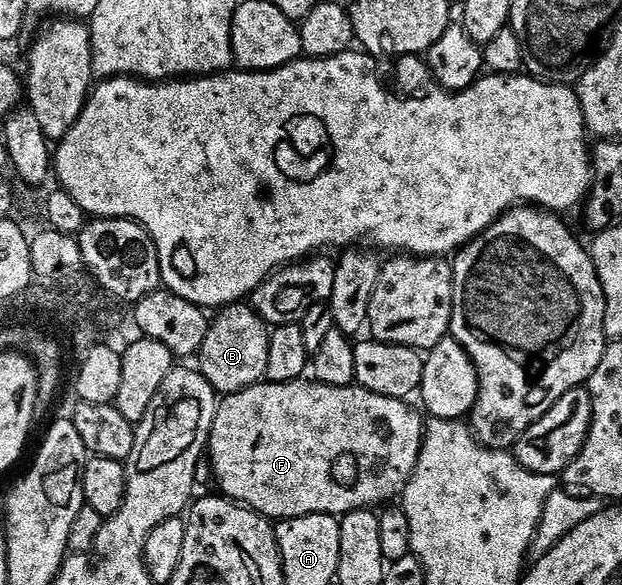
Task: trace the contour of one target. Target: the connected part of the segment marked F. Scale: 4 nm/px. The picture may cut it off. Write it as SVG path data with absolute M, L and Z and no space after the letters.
M263 381L257 383L255 387L249 387L243 391L237 391L234 395L225 396L218 404L218 412L216 413L216 421L212 425L210 430L210 442L208 444L208 463L210 459L210 467L214 470L214 479L218 482L217 490L221 494L225 495L227 499L233 499L235 503L242 503L246 507L251 507L256 513L265 515L267 519L271 521L281 521L283 519L295 519L296 517L304 517L305 515L333 515L335 517L341 517L347 515L350 511L365 511L367 509L377 508L377 503L381 505L389 504L391 501L397 500L401 496L405 486L409 483L410 479L414 476L414 470L418 464L418 458L422 452L422 440L424 438L424 419L421 419L416 412L409 406L409 402L401 399L393 399L392 397L384 397L383 395L377 395L371 391L364 390L363 387L357 385L351 385L348 387L330 387L327 384L319 383L317 381L295 381L293 383L272 383L269 381Z

